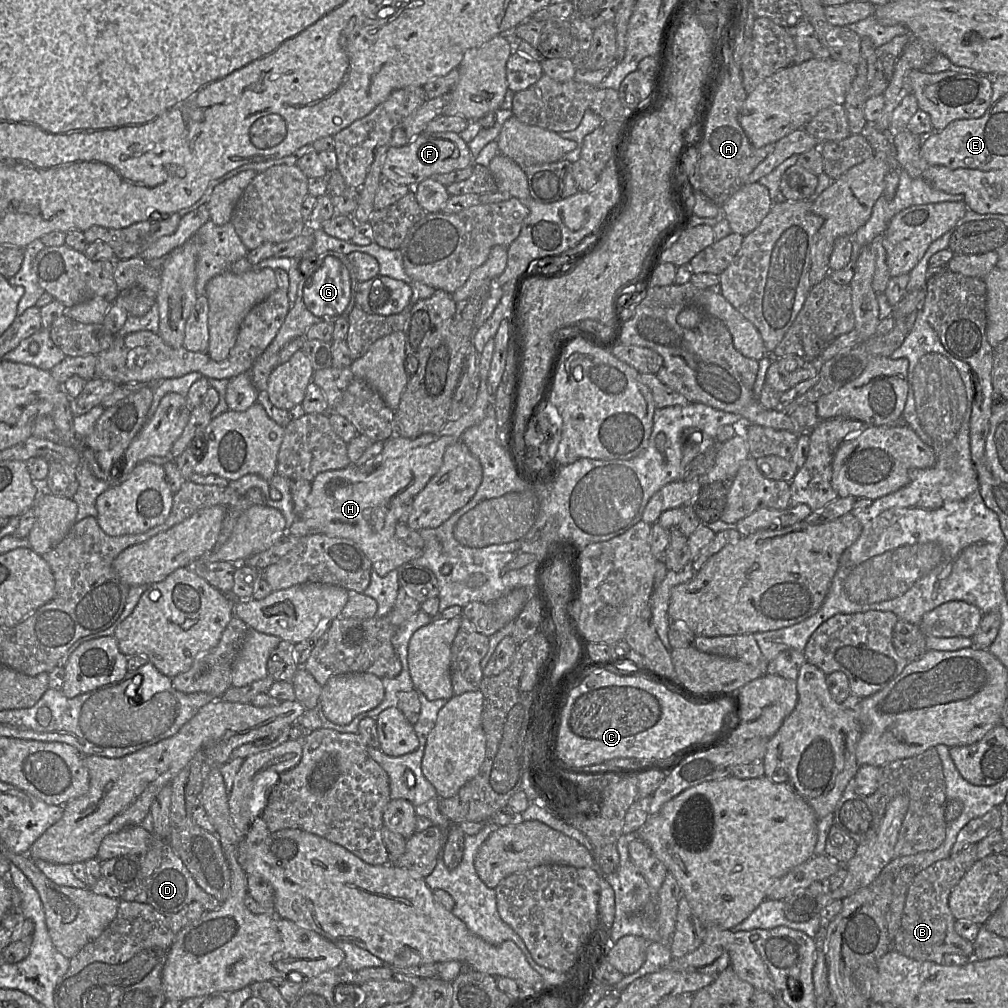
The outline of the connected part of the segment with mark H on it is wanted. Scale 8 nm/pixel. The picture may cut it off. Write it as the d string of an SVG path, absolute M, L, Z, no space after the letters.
M480 379L477 399L471 410L457 420L448 420L440 431L423 434L413 439L394 434L383 442L382 452L372 462L361 467L351 464L344 469L319 473L312 481L307 507L298 518L316 521L318 533L354 541L371 561L373 570L382 577L403 564L421 557L423 549L410 547L396 536L395 528L399 522L401 507L405 501L413 499L437 473L446 448L460 441L460 437L468 428L483 420L490 403L492 403L492 396L488 391L488 382Z

